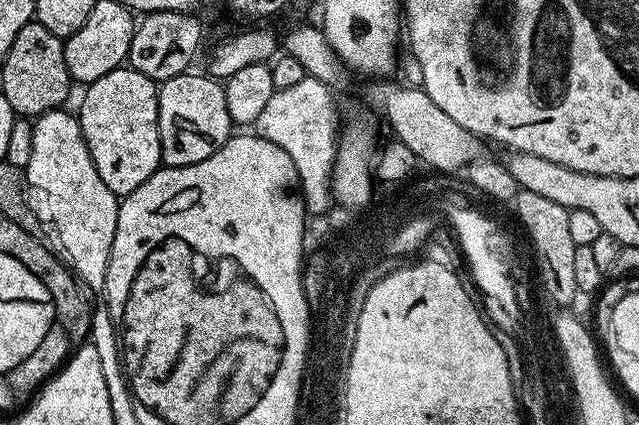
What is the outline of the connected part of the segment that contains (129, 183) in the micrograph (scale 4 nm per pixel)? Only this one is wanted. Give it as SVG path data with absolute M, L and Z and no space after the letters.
M124 66L105 74L105 78L97 78L97 82L87 85L84 102L77 110L79 125L83 131L85 142L89 146L89 154L93 158L93 166L97 166L97 174L101 174L101 182L113 190L117 197L125 197L137 186L141 186L154 172L161 167L161 138L157 126L157 102L159 90L156 81L145 78L130 66Z

